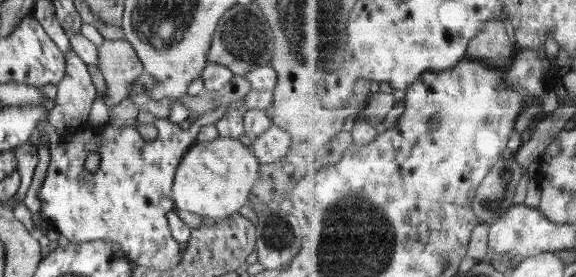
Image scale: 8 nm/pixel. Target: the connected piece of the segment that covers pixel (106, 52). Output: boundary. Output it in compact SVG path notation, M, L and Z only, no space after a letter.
M104 39L97 48L98 67L107 86L104 97L108 110L129 98L133 82L145 71L135 49L126 39Z

